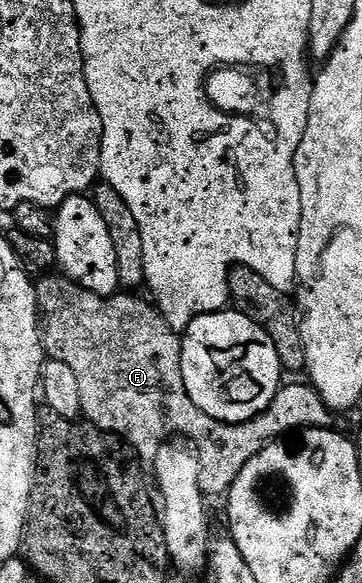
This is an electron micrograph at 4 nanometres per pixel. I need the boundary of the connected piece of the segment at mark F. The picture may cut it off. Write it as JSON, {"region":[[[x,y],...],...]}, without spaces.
{"region":[[[43,276],[35,282],[35,299],[39,305],[39,317],[41,319],[41,337],[43,339],[43,349],[48,359],[55,359],[67,364],[73,368],[73,372],[77,374],[77,381],[81,388],[81,404],[82,417],[94,424],[97,428],[108,430],[111,434],[118,434],[120,438],[126,440],[140,455],[154,456],[158,454],[159,447],[164,441],[163,438],[167,434],[167,430],[171,434],[180,434],[193,447],[194,453],[199,460],[199,483],[203,489],[204,495],[211,496],[211,494],[219,494],[219,496],[226,495],[230,490],[233,480],[237,480],[237,476],[241,472],[241,468],[245,468],[245,464],[249,464],[249,460],[253,460],[253,456],[257,456],[257,452],[261,452],[268,446],[269,443],[282,439],[284,436],[290,435],[292,432],[299,432],[310,430],[312,428],[331,428],[336,425],[336,415],[327,407],[325,400],[321,400],[321,396],[315,391],[314,386],[304,384],[304,386],[287,386],[288,384],[280,385],[277,396],[269,404],[269,408],[265,413],[258,414],[256,418],[250,418],[248,422],[218,422],[213,420],[213,416],[209,416],[205,412],[201,412],[201,408],[197,408],[193,404],[193,400],[187,394],[187,389],[183,383],[181,376],[181,352],[183,351],[183,343],[180,335],[176,330],[163,319],[162,314],[150,301],[142,302],[139,298],[130,298],[130,293],[116,292],[110,294],[107,298],[105,296],[97,296],[93,292],[89,292],[85,288],[81,288],[75,282],[71,281],[66,276]]]}

